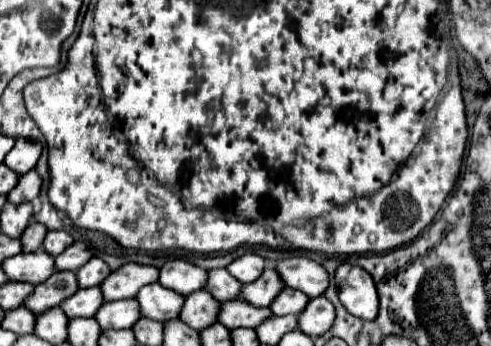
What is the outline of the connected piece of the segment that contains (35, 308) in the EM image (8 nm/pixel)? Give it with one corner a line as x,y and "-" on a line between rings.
55,272
43,286
35,286
35,294
23,302
33,314
41,314
53,306
59,306
65,298
77,292
77,280
73,272

